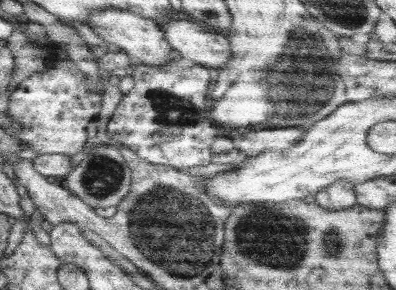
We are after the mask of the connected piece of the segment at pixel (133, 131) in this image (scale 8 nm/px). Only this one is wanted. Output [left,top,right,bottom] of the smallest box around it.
[107,64,217,171]

